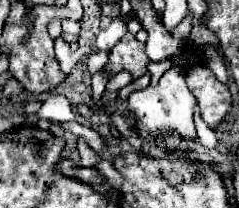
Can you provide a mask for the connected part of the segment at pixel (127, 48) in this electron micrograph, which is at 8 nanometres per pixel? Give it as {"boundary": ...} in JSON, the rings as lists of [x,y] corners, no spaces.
{"boundary":[[[124,35],[122,41],[110,51],[108,63],[102,67],[102,73],[110,81],[120,71],[128,71],[132,75],[132,81],[136,81],[146,73],[148,63],[150,59],[144,53],[144,43],[140,43],[134,35]]]}

